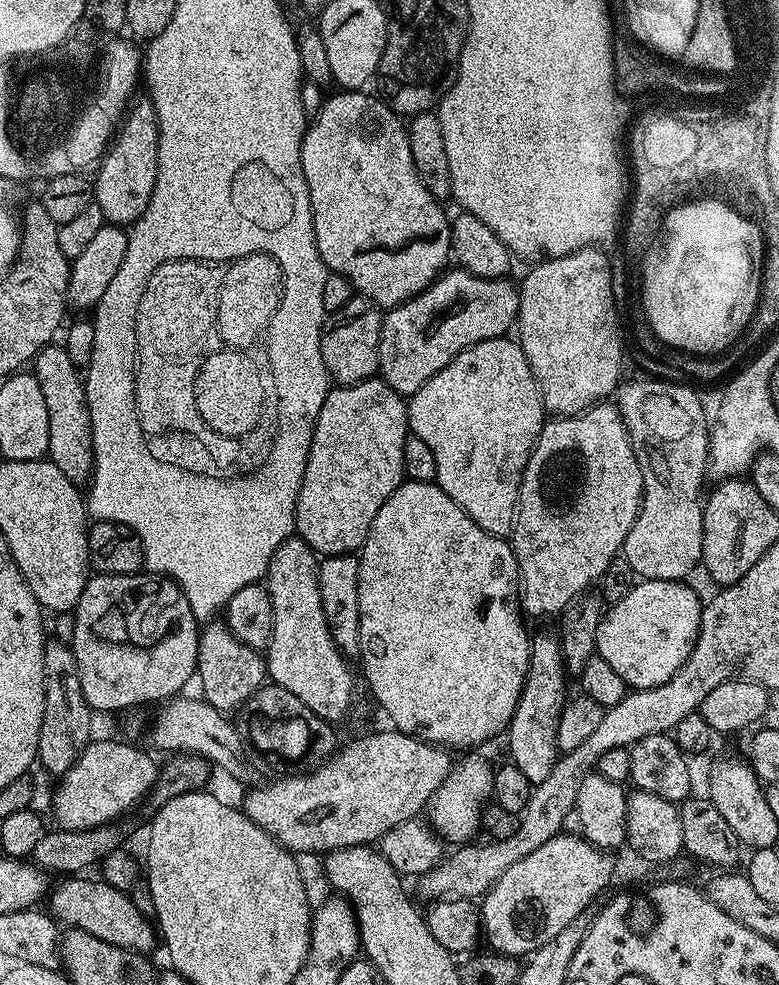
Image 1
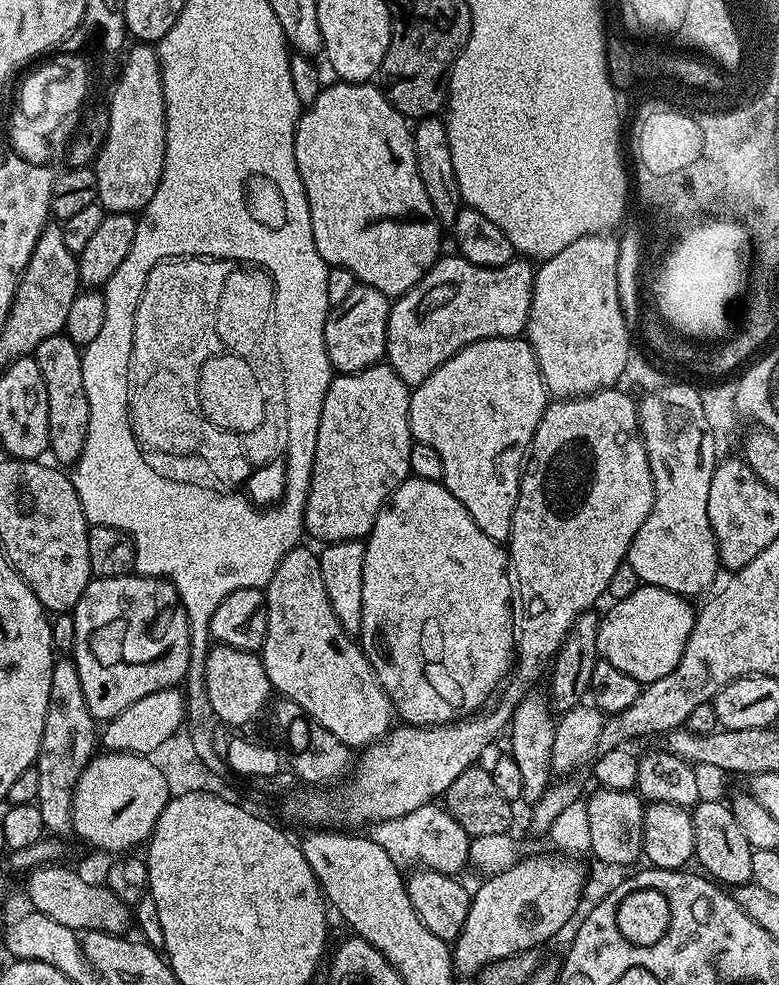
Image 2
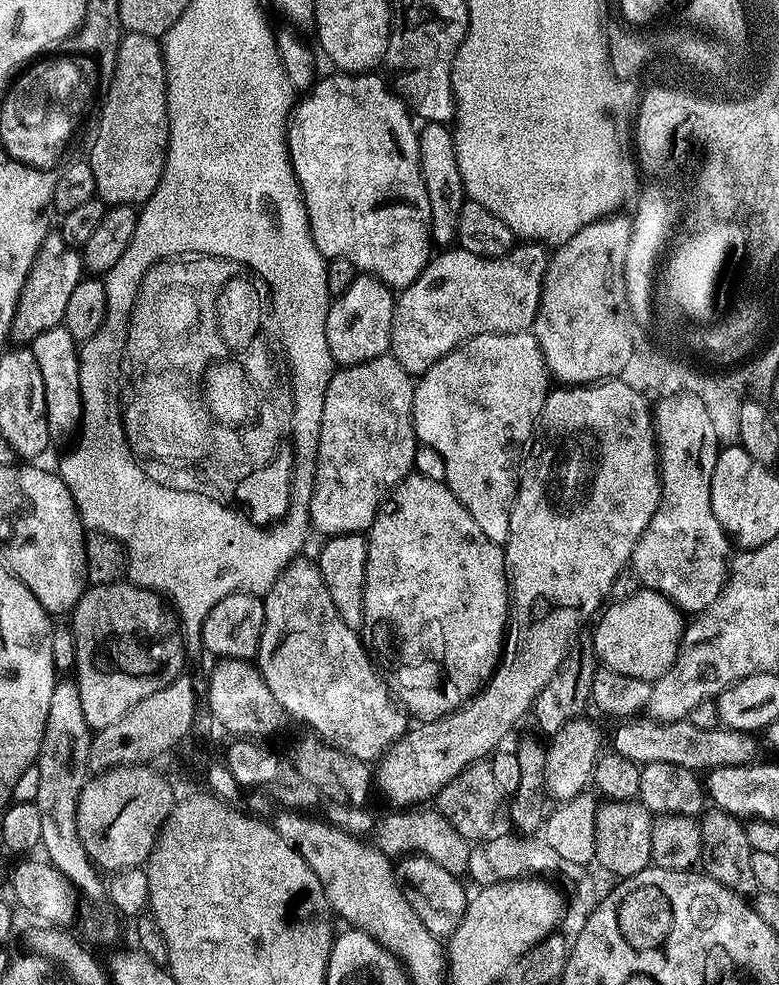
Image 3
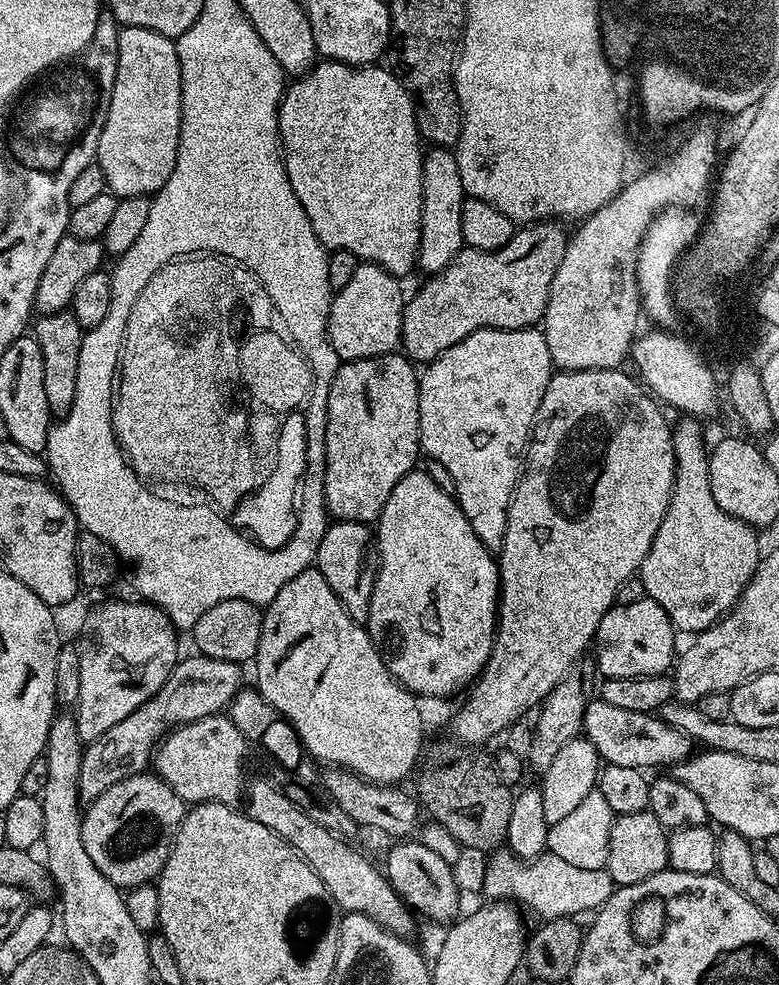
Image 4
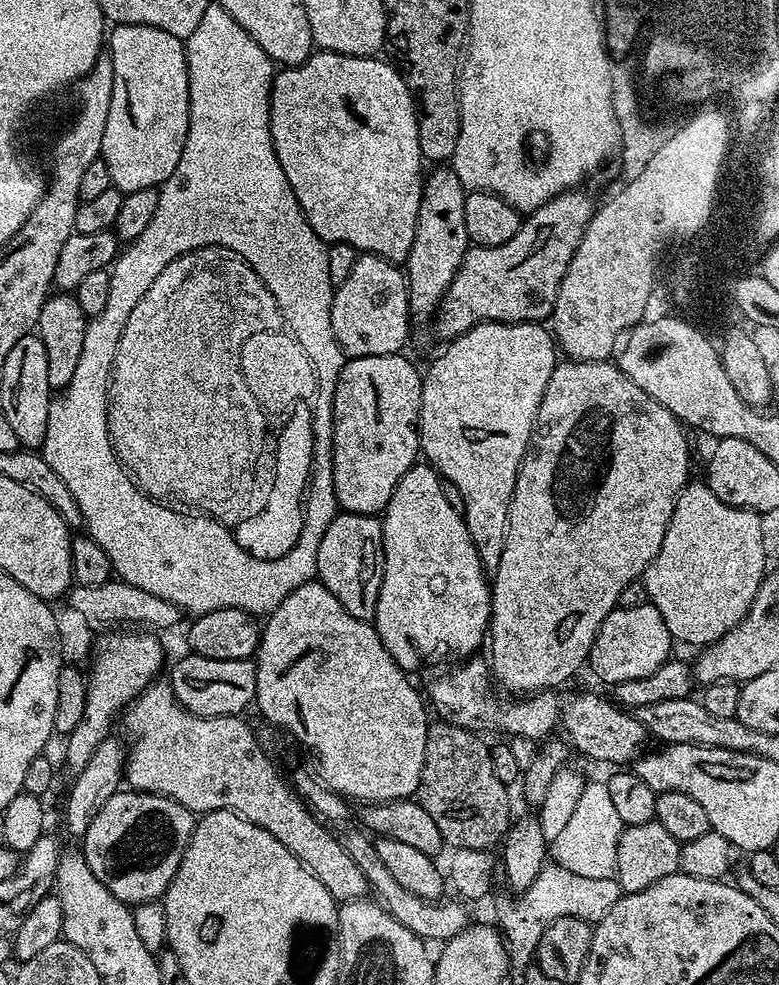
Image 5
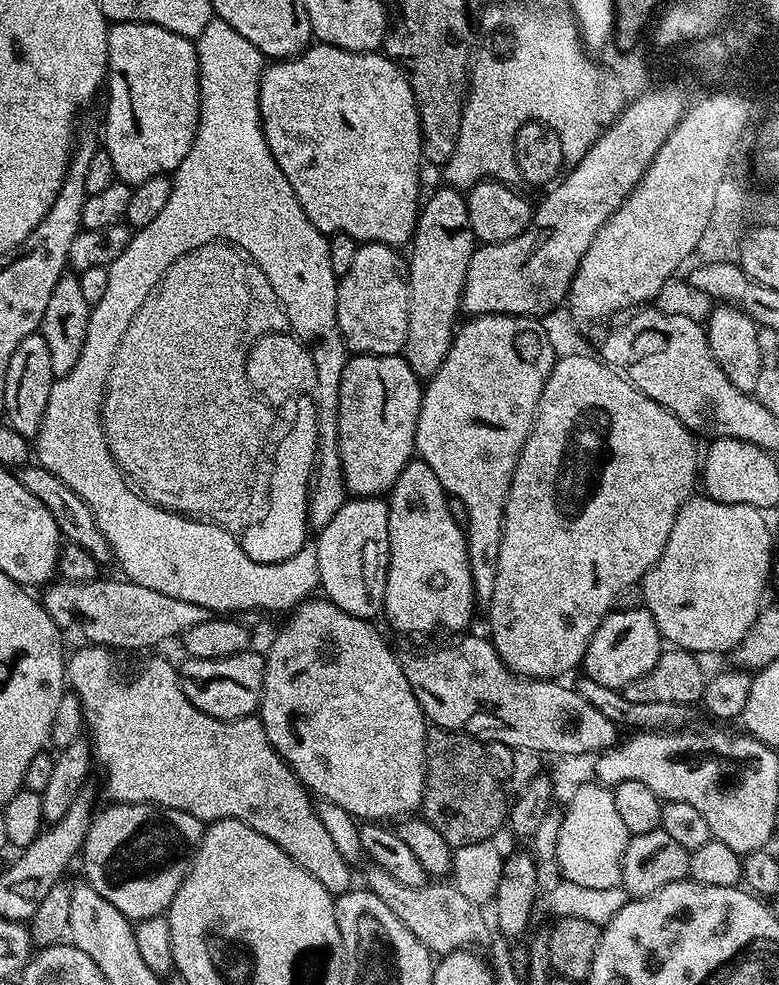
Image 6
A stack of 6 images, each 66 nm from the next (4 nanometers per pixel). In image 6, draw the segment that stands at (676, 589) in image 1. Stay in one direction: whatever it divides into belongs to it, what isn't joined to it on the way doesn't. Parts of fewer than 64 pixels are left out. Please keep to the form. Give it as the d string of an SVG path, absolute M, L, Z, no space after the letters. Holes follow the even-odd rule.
M647 608L621 612L613 610L604 617L590 638L582 661L583 675L604 686L623 690L630 682L634 682L634 678L642 678L646 670L654 670L662 655L660 644L662 645L660 631Z

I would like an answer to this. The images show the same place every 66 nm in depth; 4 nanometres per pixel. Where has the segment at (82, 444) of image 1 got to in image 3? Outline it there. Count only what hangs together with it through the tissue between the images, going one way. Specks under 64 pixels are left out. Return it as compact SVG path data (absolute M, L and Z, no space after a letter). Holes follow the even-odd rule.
M63 324L42 330L31 342L34 358L38 358L38 371L42 373L42 387L46 389L46 422L49 437L71 437L80 427L82 416L82 382L78 382L80 349L78 341Z

